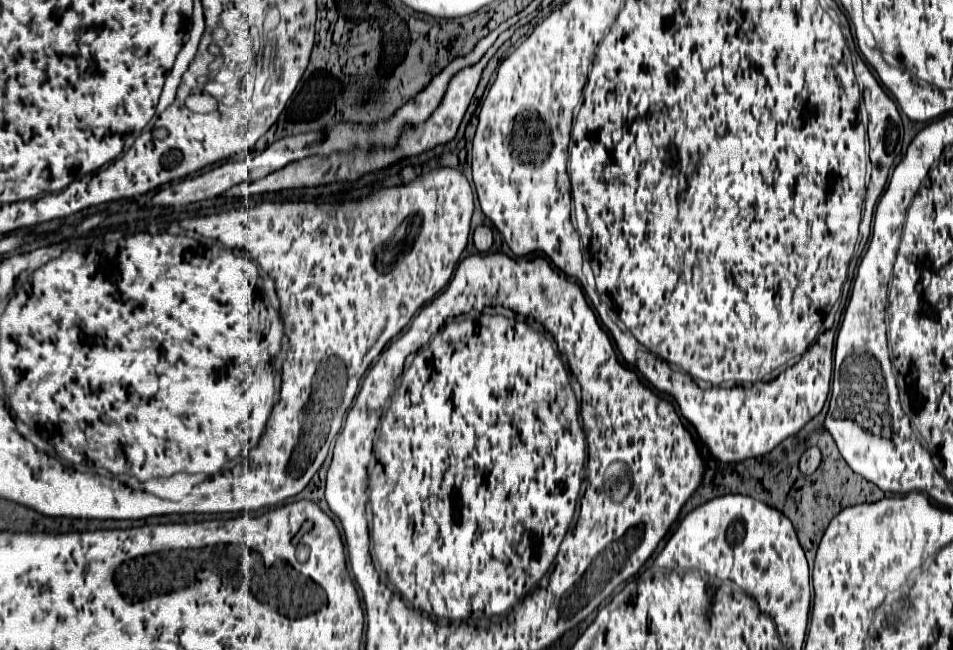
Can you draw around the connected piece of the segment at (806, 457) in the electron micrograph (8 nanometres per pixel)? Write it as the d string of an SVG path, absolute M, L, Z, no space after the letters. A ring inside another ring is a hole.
M811 446L811 448L807 448L807 450L801 454L799 470L801 470L803 474L813 474L813 472L817 470L819 462L821 462L821 452L819 452L817 446Z

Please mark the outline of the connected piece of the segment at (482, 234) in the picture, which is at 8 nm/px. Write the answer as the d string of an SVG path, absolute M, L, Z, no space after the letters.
M477 226L473 232L473 242L479 252L487 252L493 244L493 232L487 226Z

